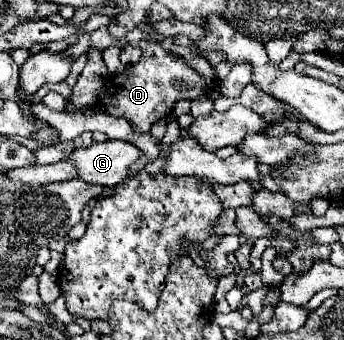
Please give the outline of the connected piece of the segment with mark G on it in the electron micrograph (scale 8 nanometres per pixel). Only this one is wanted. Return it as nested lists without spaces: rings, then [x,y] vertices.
[[[124,140],[92,142],[88,148],[76,148],[66,156],[66,162],[74,164],[80,180],[88,184],[116,186],[128,166],[140,158],[140,150]]]

